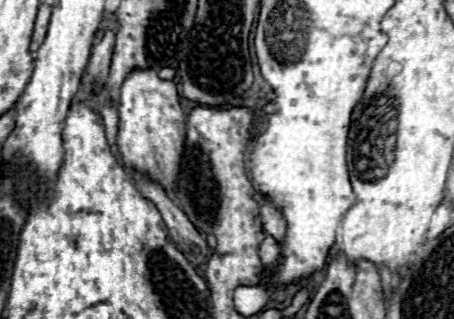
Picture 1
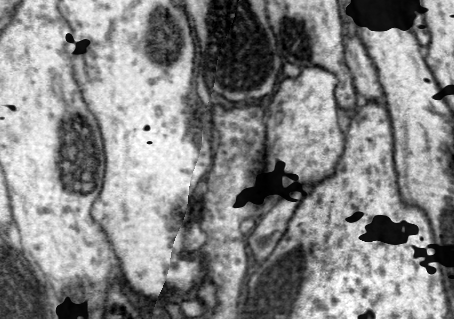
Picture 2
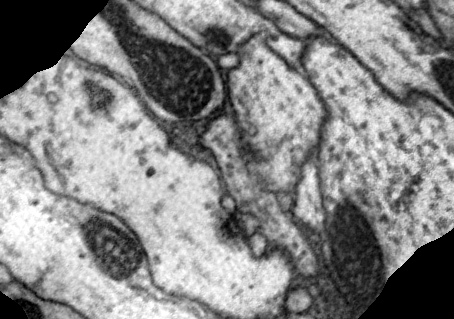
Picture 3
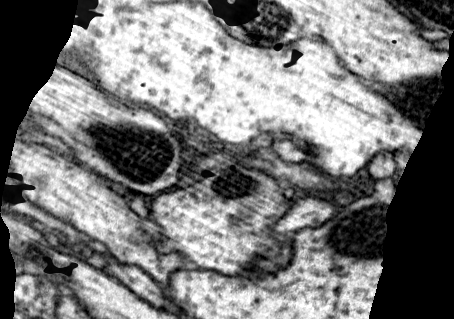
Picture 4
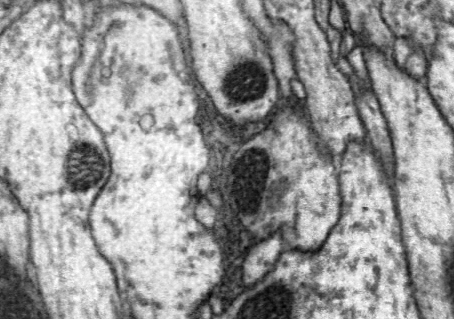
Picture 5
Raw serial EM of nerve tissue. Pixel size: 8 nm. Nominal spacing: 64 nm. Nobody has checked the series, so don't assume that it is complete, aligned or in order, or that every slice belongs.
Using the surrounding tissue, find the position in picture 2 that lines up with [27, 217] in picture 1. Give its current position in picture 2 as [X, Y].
[429, 209]

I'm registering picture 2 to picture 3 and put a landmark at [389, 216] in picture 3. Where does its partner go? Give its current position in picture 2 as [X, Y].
[321, 297]

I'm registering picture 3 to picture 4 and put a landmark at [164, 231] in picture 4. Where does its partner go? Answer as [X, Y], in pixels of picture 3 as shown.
[264, 73]

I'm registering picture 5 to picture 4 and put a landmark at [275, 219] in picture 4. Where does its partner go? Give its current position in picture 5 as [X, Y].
[274, 221]

